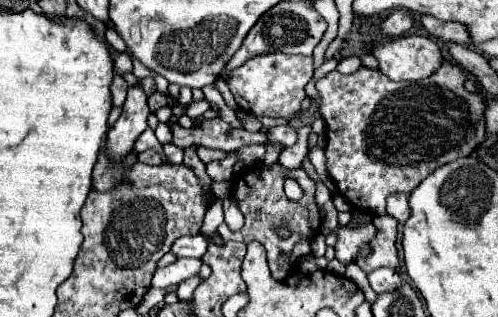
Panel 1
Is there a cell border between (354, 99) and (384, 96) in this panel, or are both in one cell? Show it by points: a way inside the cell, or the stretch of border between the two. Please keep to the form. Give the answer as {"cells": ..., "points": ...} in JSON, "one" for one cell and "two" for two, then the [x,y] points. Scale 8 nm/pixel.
{"cells":"one","points":[[369,94]]}

